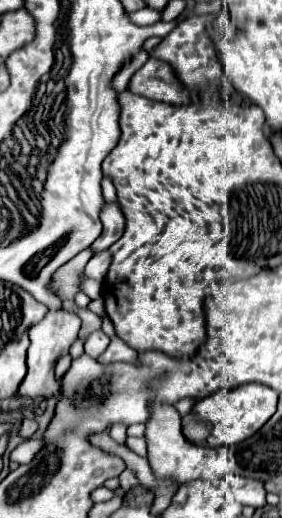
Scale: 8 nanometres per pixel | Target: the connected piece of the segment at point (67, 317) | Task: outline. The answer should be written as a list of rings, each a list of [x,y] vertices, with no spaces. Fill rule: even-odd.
[[[66,310],[60,312],[48,312],[38,324],[34,324],[30,328],[30,348],[28,348],[28,374],[24,376],[20,388],[18,388],[18,396],[20,398],[56,398],[60,400],[60,384],[54,378],[54,366],[56,360],[66,356],[70,346],[74,344],[74,340],[78,338],[78,330],[80,330],[80,318],[76,314],[70,314]]]

